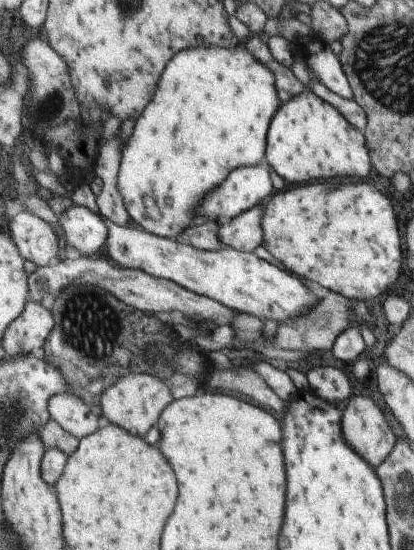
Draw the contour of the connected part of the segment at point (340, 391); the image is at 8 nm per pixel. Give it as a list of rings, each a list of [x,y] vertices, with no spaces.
[[[317,367],[306,374],[309,387],[317,397],[329,403],[345,403],[351,397],[351,381],[344,369]]]

